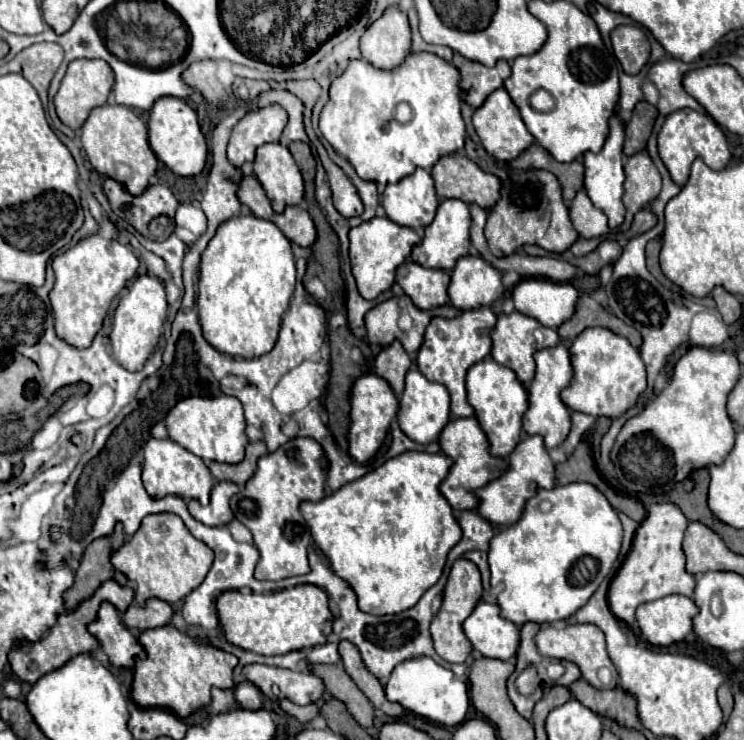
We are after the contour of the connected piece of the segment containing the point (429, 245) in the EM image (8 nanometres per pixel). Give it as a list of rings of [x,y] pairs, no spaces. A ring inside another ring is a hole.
[[[444,199],[438,205],[434,221],[426,227],[426,233],[424,233],[424,239],[422,239],[424,249],[422,249],[422,245],[414,247],[412,249],[412,259],[416,263],[420,263],[420,265],[424,263],[424,267],[430,267],[430,269],[452,271],[456,261],[460,257],[468,255],[468,249],[470,249],[470,237],[468,237],[470,223],[472,223],[472,217],[470,217],[468,205],[464,201],[460,201],[460,199]]]

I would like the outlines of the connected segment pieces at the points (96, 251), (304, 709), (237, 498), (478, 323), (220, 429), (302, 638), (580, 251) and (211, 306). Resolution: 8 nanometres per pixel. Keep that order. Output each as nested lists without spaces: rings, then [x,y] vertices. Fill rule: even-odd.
[[[102,235],[84,237],[66,253],[56,255],[52,261],[56,283],[50,291],[56,335],[76,349],[86,349],[102,327],[112,299],[124,289],[124,283],[136,275],[138,265],[138,257],[126,245],[108,241]]]
[[[282,699],[280,707],[282,707],[282,711],[286,711],[290,717],[298,719],[300,723],[308,723],[308,721],[312,721],[318,715],[318,705],[314,705],[314,703],[310,703],[310,705],[296,705],[296,703],[288,701],[288,699]]]
[[[296,437],[284,443],[278,451],[258,459],[258,469],[248,479],[244,491],[232,497],[232,511],[254,537],[260,551],[254,577],[262,581],[280,581],[310,571],[306,549],[310,543],[308,527],[300,515],[302,501],[318,501],[324,497],[326,469],[322,467],[322,447],[310,437]]]
[[[478,307],[472,311],[464,311],[454,319],[434,317],[430,321],[430,325],[426,327],[424,343],[418,349],[416,365],[430,381],[436,381],[448,389],[450,399],[452,399],[450,401],[450,413],[454,417],[472,417],[474,415],[474,409],[466,399],[464,377],[466,377],[466,371],[474,363],[478,363],[490,355],[492,339],[488,335],[488,331],[496,325],[496,319],[498,317],[490,307]]]
[[[188,397],[176,403],[166,415],[166,427],[170,439],[192,451],[194,455],[220,463],[240,463],[244,459],[244,447],[248,437],[244,433],[246,421],[242,405],[236,397]]]
[[[296,585],[276,593],[224,591],[216,599],[218,621],[224,637],[242,649],[260,655],[284,655],[296,649],[322,645],[332,633],[328,595],[316,585]]]
[[[580,237],[580,239],[570,247],[570,251],[572,251],[572,255],[582,257],[582,255],[594,251],[594,249],[600,245],[600,241],[602,241],[602,237],[596,237],[596,239],[584,239],[584,237]]]
[[[240,215],[224,221],[216,229],[216,235],[210,239],[208,247],[204,249],[200,263],[198,317],[204,339],[220,353],[232,357],[254,359],[268,353],[278,339],[282,313],[288,309],[294,285],[296,285],[296,267],[290,241],[272,221],[254,215]]]

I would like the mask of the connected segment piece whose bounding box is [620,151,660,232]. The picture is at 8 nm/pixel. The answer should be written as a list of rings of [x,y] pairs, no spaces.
[[[646,151],[628,157],[624,165],[624,173],[625,193],[622,201],[626,214],[620,227],[621,232],[628,230],[634,213],[644,205],[648,205],[660,193],[660,173]]]

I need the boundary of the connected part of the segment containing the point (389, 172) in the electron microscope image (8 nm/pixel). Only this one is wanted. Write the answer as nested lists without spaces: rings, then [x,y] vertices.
[[[410,51],[404,63],[392,71],[380,71],[366,59],[350,59],[344,73],[330,83],[330,99],[320,111],[320,133],[340,155],[352,163],[362,179],[374,181],[380,187],[398,183],[416,167],[430,171],[440,157],[456,153],[464,147],[466,127],[460,115],[462,99],[458,81],[460,71],[456,71],[452,63],[426,51]]]

